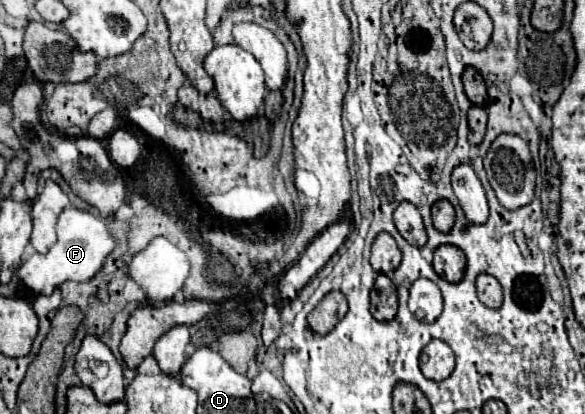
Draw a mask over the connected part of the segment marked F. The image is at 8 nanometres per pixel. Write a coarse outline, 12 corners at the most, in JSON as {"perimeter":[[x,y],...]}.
{"perimeter":[[66,207],[58,241],[18,279],[50,295],[90,281],[116,241],[95,213]]}

